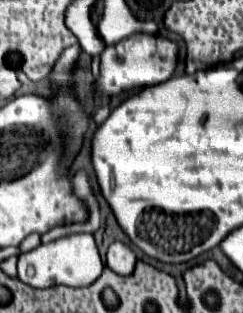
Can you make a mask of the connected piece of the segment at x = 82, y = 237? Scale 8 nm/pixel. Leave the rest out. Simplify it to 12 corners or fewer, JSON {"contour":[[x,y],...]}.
{"contour":[[88,233],[18,255],[36,289],[86,287],[104,263]]}

